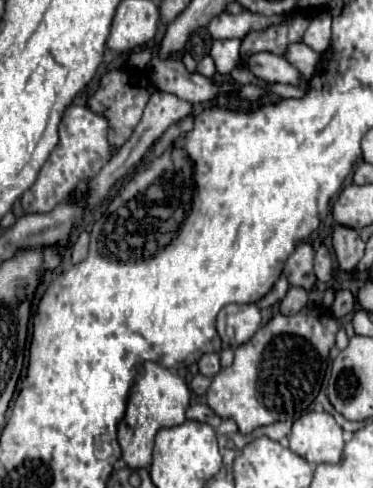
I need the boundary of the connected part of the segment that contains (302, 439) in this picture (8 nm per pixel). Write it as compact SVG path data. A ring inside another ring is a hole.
M325 411L299 417L289 435L289 449L309 463L339 463L343 445L343 429Z

